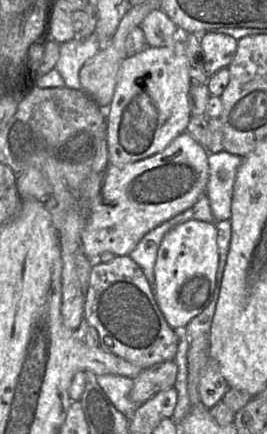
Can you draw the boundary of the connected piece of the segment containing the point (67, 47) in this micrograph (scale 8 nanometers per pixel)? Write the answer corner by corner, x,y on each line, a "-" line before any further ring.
96,33
80,40
74,39
60,44
60,56
55,68
62,76
65,86
71,89
81,90
82,86
79,73
84,63
100,50
100,42

